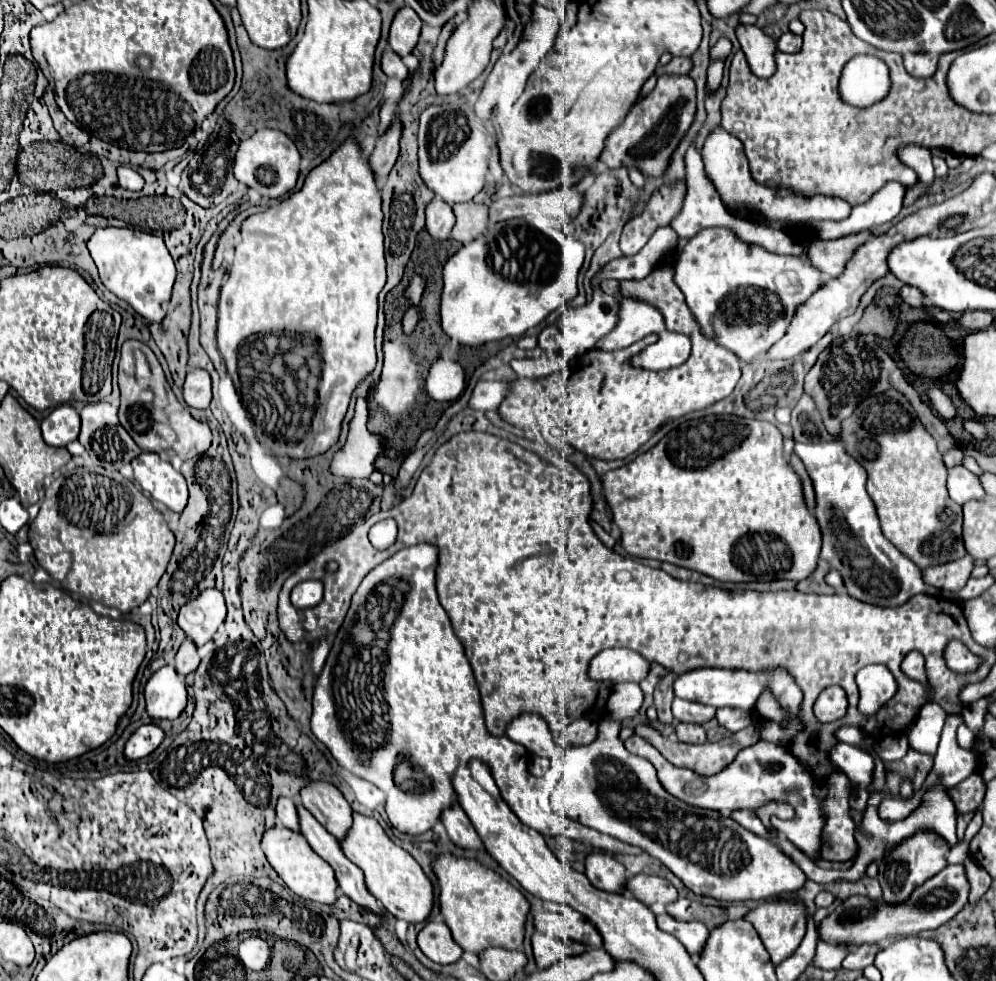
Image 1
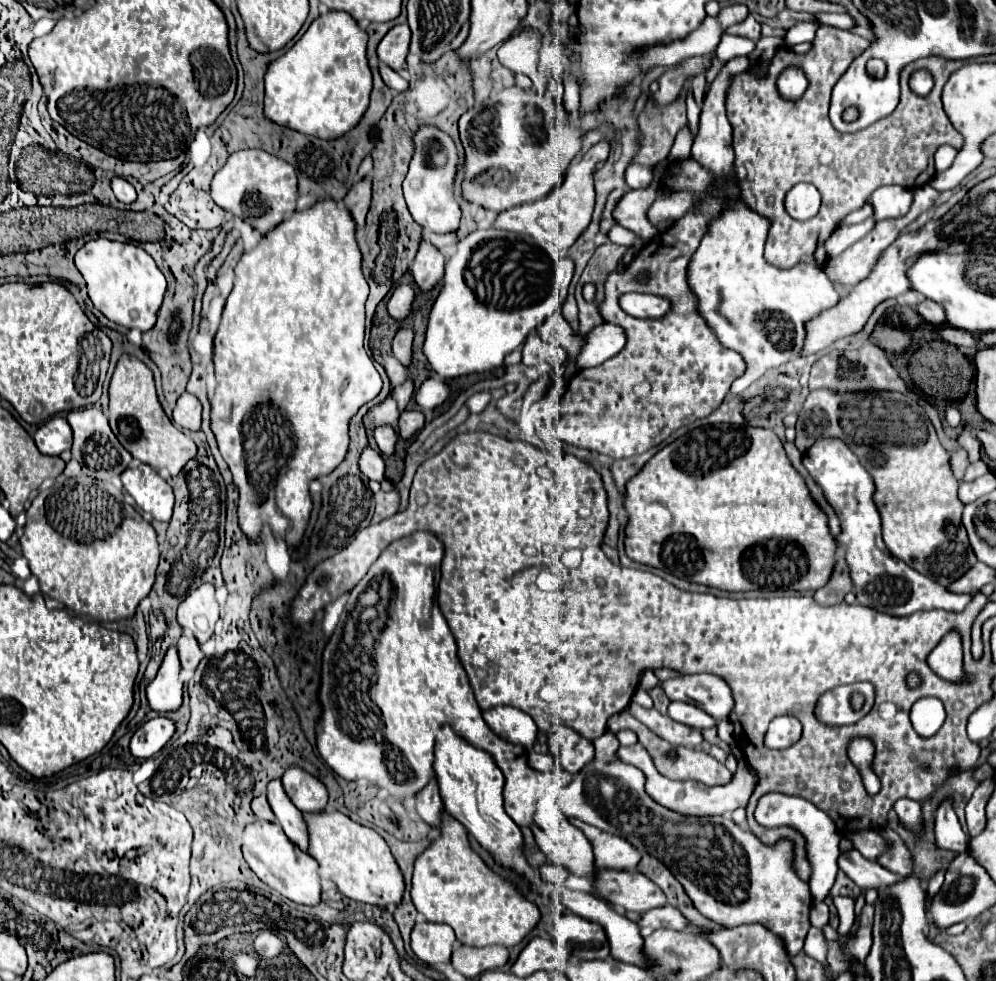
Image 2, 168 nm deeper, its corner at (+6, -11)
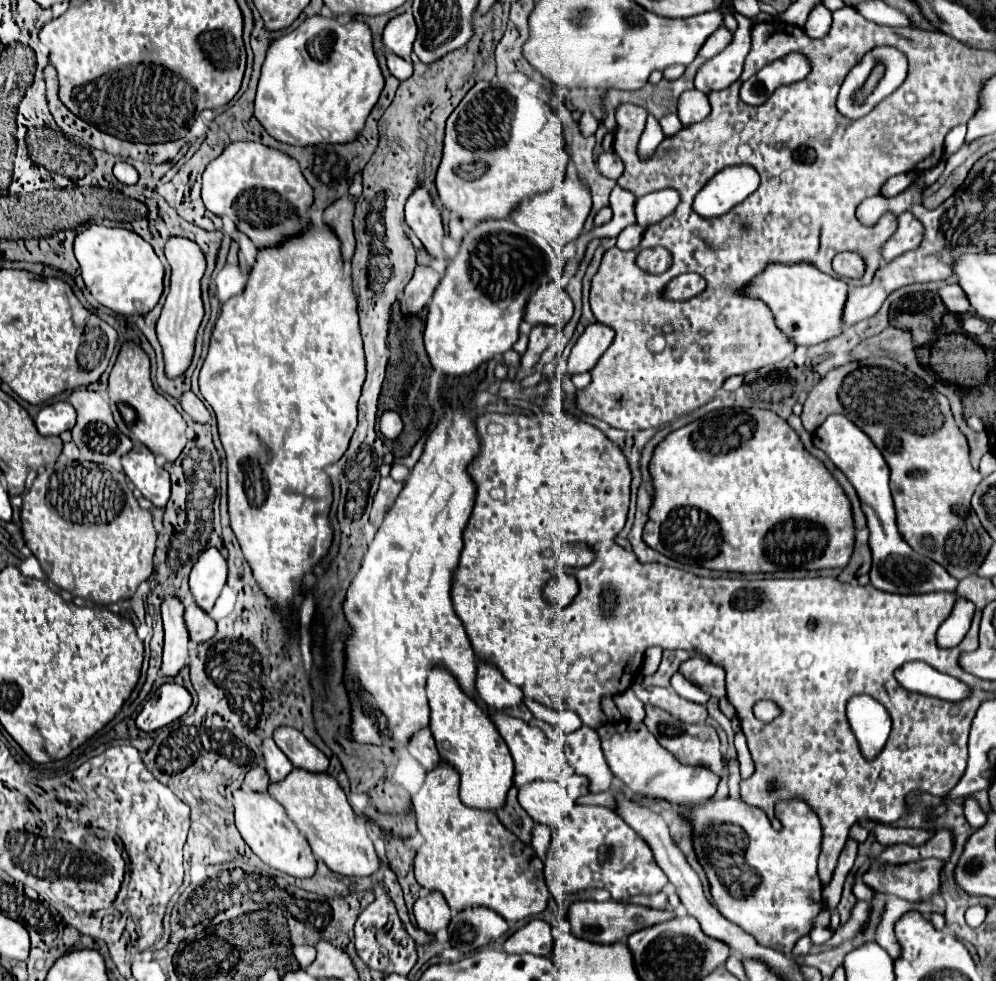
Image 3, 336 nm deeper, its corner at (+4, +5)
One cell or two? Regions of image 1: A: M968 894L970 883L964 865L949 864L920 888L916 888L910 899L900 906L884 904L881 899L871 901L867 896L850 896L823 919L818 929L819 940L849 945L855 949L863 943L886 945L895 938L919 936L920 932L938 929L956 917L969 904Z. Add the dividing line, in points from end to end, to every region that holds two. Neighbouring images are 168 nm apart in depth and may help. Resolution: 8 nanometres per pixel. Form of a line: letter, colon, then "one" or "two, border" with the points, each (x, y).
A: one

